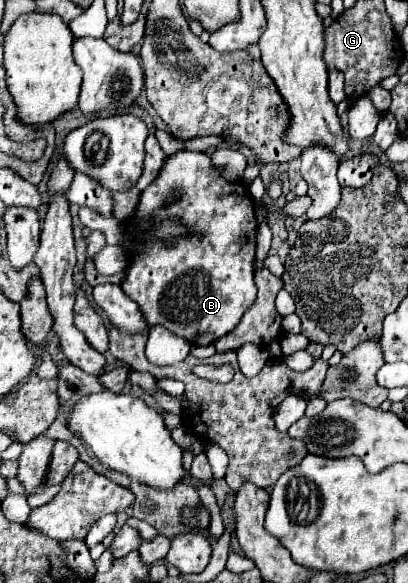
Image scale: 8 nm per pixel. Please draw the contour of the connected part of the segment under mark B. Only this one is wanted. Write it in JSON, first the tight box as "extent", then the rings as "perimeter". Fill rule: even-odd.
{"extent":[120,149,256,345],"perimeter":[[[188,149],[176,151],[166,157],[158,177],[140,193],[134,215],[124,221],[124,247],[130,253],[130,261],[120,287],[140,305],[150,325],[164,325],[192,345],[210,345],[230,333],[256,299],[256,231],[256,207],[248,187],[242,181],[224,179],[224,167],[216,167],[206,153]],[[164,221],[176,221],[186,233],[172,237],[170,241],[148,239],[146,233],[154,233]]]}

